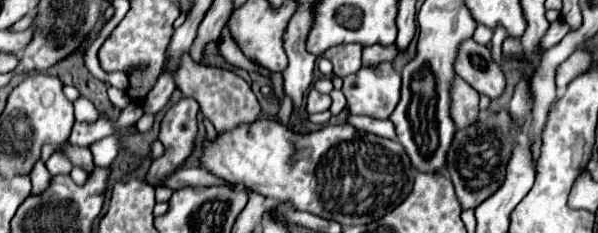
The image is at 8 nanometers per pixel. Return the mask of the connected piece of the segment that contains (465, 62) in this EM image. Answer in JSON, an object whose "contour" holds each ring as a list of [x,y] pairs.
{"contour":[[[466,39],[460,43],[460,53],[456,55],[456,73],[468,81],[478,93],[498,99],[504,93],[504,73],[492,61],[490,49]]]}

